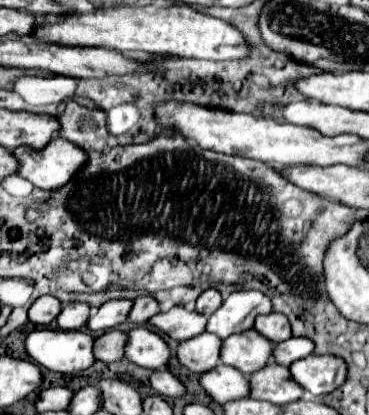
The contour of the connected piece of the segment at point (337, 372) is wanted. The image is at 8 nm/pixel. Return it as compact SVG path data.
M308 356L290 366L290 374L306 392L320 396L334 392L346 378L346 364L338 356Z

